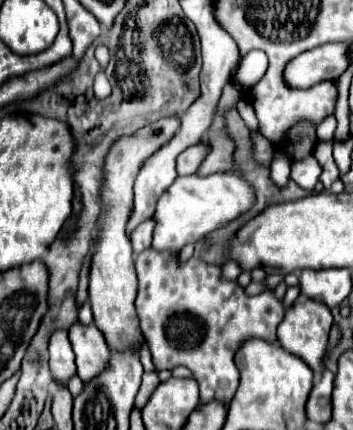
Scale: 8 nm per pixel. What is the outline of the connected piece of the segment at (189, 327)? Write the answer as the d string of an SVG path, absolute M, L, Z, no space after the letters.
M145 249L135 257L135 269L139 277L139 291L135 299L135 309L139 317L141 331L149 341L153 365L157 371L173 369L177 365L185 365L191 369L193 377L201 389L201 403L221 401L229 405L239 385L239 371L233 363L233 355L237 347L249 337L261 337L265 341L277 341L275 329L283 319L283 305L275 299L273 291L259 293L255 297L247 297L243 287L235 281L223 281L219 265L205 263L201 259L189 259L187 263L179 263L179 257L171 257L167 253L157 253L153 249Z

